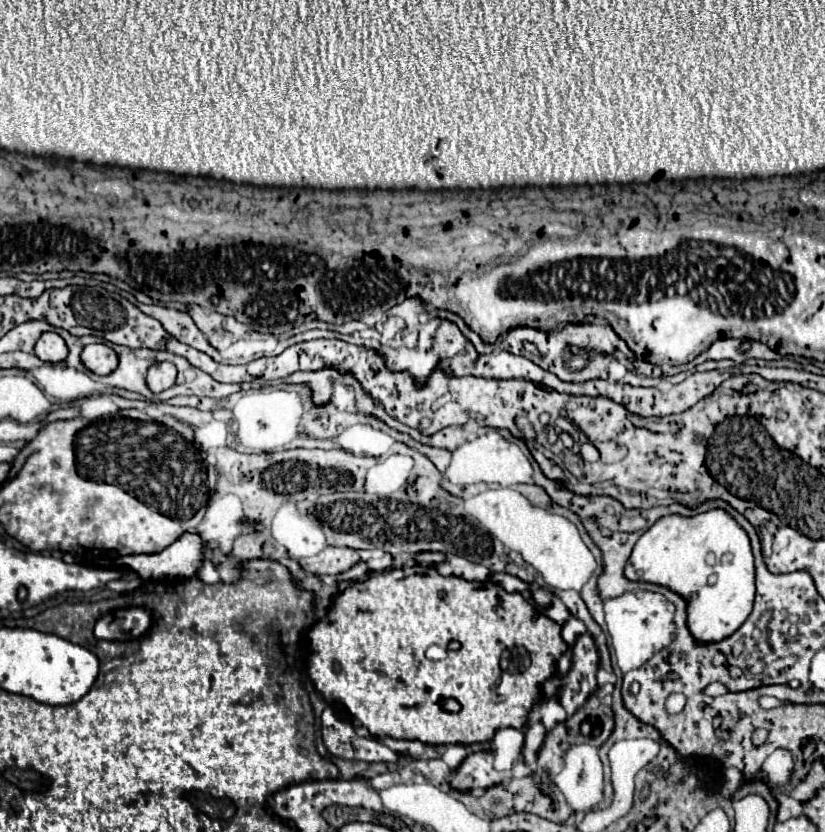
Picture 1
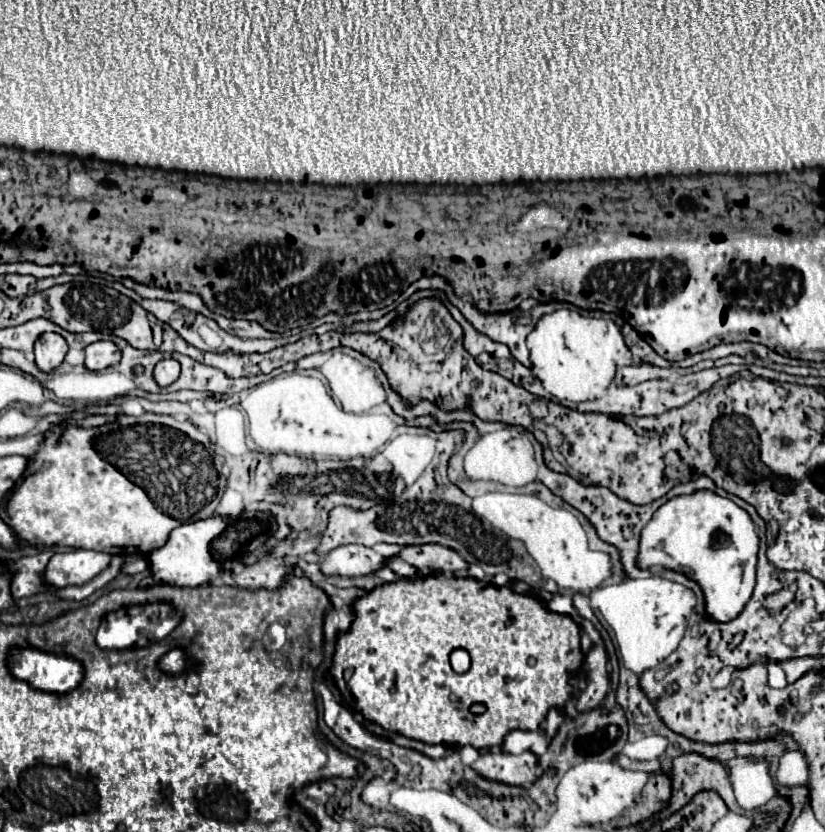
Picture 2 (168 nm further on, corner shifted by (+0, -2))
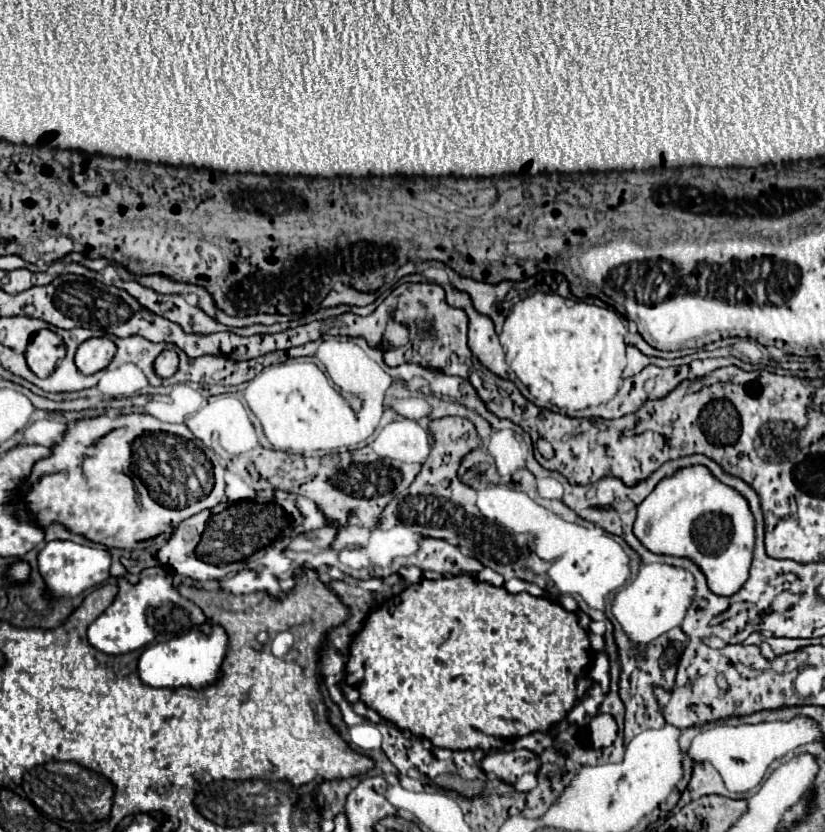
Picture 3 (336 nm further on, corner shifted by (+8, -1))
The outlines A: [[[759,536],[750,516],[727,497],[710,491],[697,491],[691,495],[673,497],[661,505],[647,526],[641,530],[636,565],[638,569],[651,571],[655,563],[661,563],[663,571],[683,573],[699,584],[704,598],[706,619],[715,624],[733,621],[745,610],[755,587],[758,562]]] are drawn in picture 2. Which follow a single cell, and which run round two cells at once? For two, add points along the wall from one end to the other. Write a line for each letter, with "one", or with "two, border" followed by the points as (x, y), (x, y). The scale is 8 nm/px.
A: one

